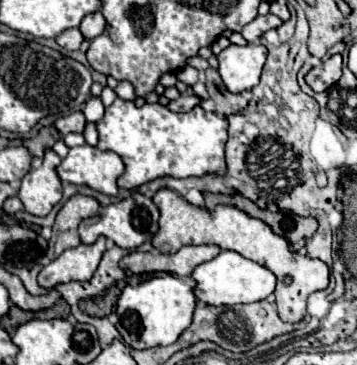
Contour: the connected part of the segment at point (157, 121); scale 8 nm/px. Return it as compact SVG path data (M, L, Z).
M116 98L114 104L106 108L106 114L96 128L100 134L98 148L104 152L116 152L124 160L126 170L118 178L120 188L136 190L138 186L164 176L192 178L224 174L228 122L218 114L204 112L200 106L192 112L176 114L162 104L144 104L142 108L136 108L134 102Z

